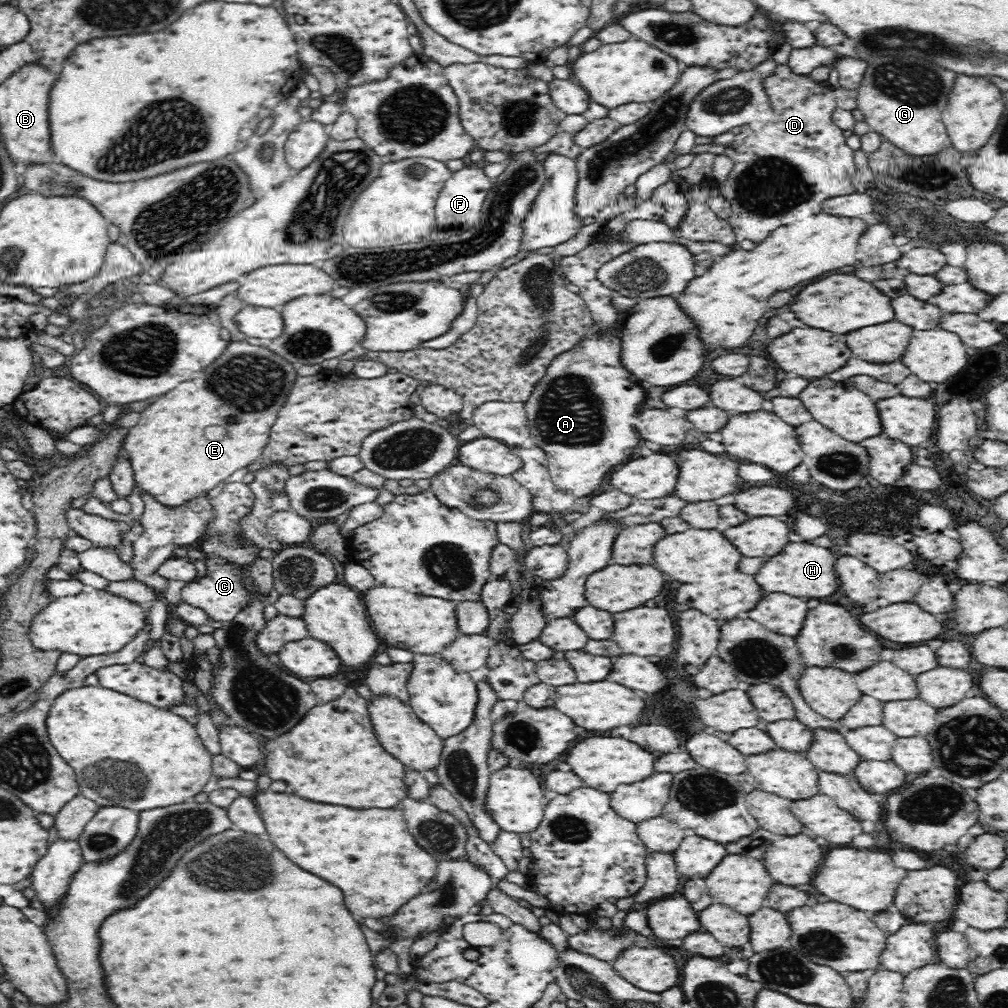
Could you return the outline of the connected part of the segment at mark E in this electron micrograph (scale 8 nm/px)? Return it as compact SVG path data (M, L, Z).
M234 340L234 342L230 341L227 344L220 358L218 358L214 364L210 364L208 368L204 368L204 370L198 374L198 378L188 380L188 382L182 382L178 388L170 390L168 394L154 398L150 406L146 405L146 408L139 412L140 422L138 422L134 428L130 428L130 430L127 431L124 444L122 444L122 452L120 452L120 455L126 453L128 459L132 459L134 478L136 479L135 484L140 489L140 492L150 491L156 499L160 499L162 503L166 503L166 505L170 507L180 506L182 503L199 494L217 491L222 485L222 482L229 476L232 476L236 470L250 466L250 463L253 463L262 454L265 446L270 442L270 432L276 422L278 410L284 406L293 384L298 377L296 369L297 367L294 366L294 363L274 353L274 351L268 348L265 342L260 346L253 346L245 340Z

